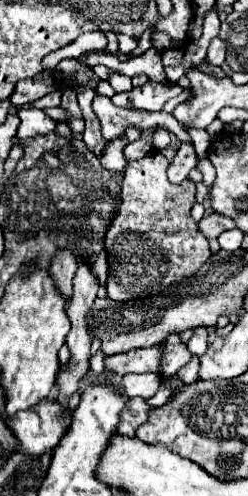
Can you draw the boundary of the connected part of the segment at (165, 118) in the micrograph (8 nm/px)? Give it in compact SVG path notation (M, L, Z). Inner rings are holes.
M95 97L93 99L93 113L101 123L101 133L107 141L117 139L123 135L123 131L129 125L137 125L141 129L155 129L155 127L165 127L167 131L171 131L173 135L177 135L177 139L181 143L191 143L191 137L187 133L187 129L169 113L165 111L157 111L157 113L149 113L149 111L135 111L135 109L123 109L113 105L113 101L109 97Z

